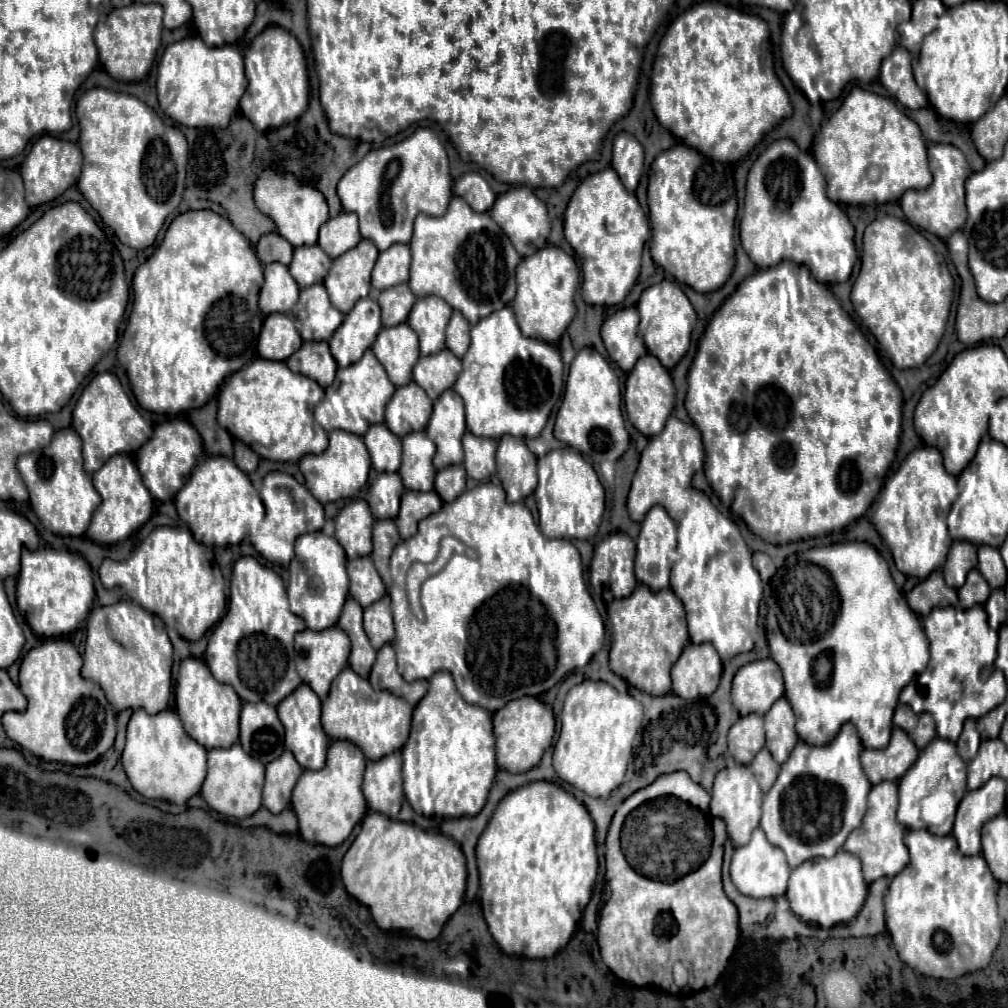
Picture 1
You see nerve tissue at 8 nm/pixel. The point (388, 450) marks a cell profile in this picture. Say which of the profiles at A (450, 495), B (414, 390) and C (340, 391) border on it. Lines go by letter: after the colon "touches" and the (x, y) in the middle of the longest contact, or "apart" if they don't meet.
A: apart
B: touches (392, 431)
C: touches (371, 426)

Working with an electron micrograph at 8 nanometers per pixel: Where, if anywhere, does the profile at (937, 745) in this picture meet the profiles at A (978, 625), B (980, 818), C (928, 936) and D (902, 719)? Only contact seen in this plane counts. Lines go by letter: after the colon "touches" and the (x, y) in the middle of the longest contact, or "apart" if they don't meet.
A: touches (946, 738)
B: touches (953, 825)
C: touches (929, 831)
D: apart

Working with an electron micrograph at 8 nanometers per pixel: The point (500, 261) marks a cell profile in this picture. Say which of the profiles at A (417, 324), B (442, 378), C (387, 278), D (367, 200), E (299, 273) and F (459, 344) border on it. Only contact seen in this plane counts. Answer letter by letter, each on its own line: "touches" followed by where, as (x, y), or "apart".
A: touches (439, 296)
B: apart
C: touches (410, 262)
D: touches (429, 215)
E: apart
F: touches (464, 316)

